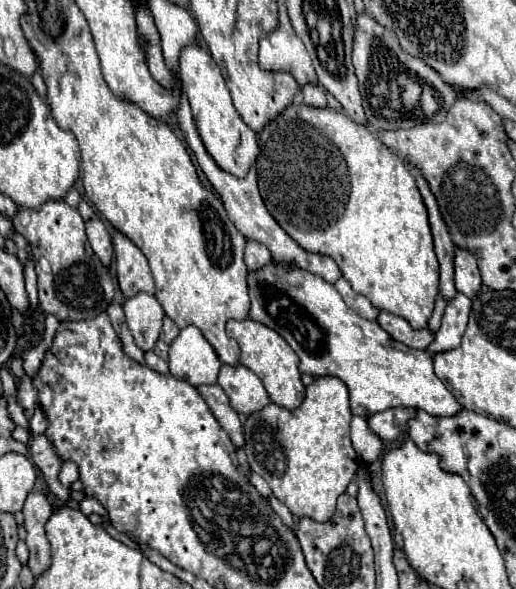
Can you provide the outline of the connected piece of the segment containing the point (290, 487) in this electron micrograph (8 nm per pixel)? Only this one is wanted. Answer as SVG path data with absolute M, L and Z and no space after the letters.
M315 377L311 385L307 385L305 401L289 411L277 403L269 403L257 413L251 413L243 425L245 433L245 453L249 467L259 473L271 487L273 495L289 507L295 517L311 517L319 523L325 523L335 513L337 497L347 489L355 471L359 467L357 455L351 447L349 439L349 423L351 423L351 409L349 409L349 393L345 383L339 377Z

